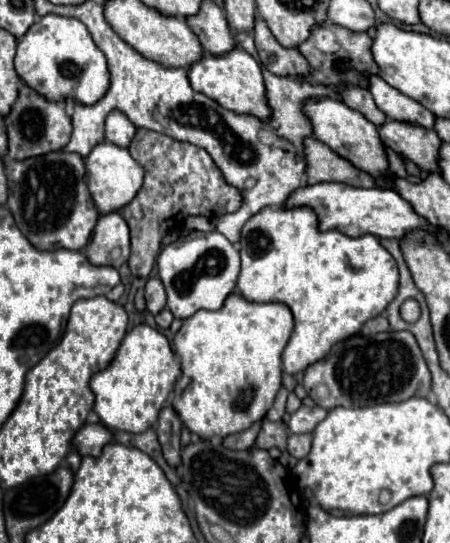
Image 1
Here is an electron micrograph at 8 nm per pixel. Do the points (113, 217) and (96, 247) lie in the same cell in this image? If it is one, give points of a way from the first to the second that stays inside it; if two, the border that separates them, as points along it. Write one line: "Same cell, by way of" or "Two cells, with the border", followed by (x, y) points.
Same cell, by way of (101, 232)

